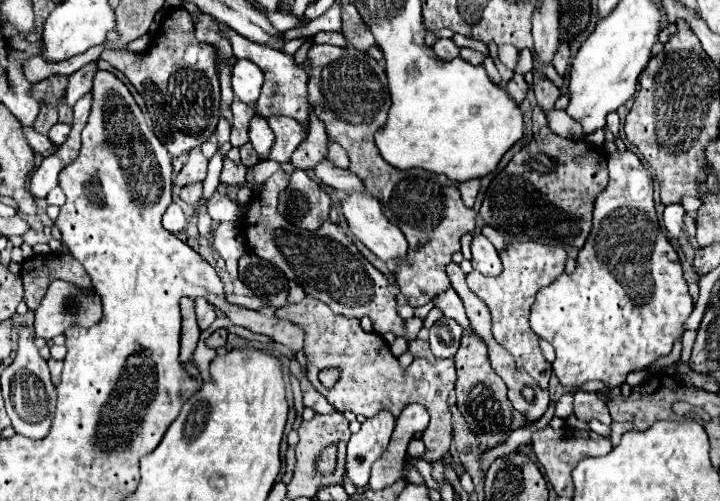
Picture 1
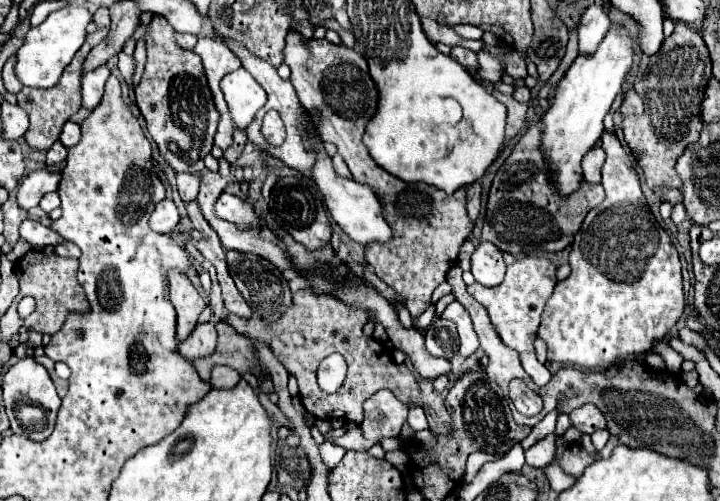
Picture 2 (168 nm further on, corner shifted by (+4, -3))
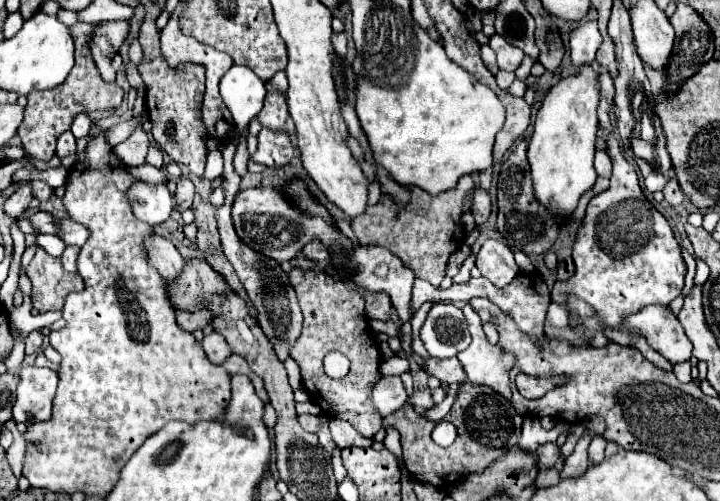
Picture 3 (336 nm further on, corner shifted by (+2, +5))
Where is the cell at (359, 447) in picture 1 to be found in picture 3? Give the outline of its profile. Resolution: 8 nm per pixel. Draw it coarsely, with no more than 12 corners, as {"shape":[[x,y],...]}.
{"shape":[[400,376],[374,384],[370,400],[386,418],[406,404]]}

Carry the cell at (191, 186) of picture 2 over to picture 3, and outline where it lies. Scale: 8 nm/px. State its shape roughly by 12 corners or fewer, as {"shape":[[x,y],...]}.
{"shape":[[180,176],[176,202],[190,208],[194,200],[194,184],[188,176]]}

